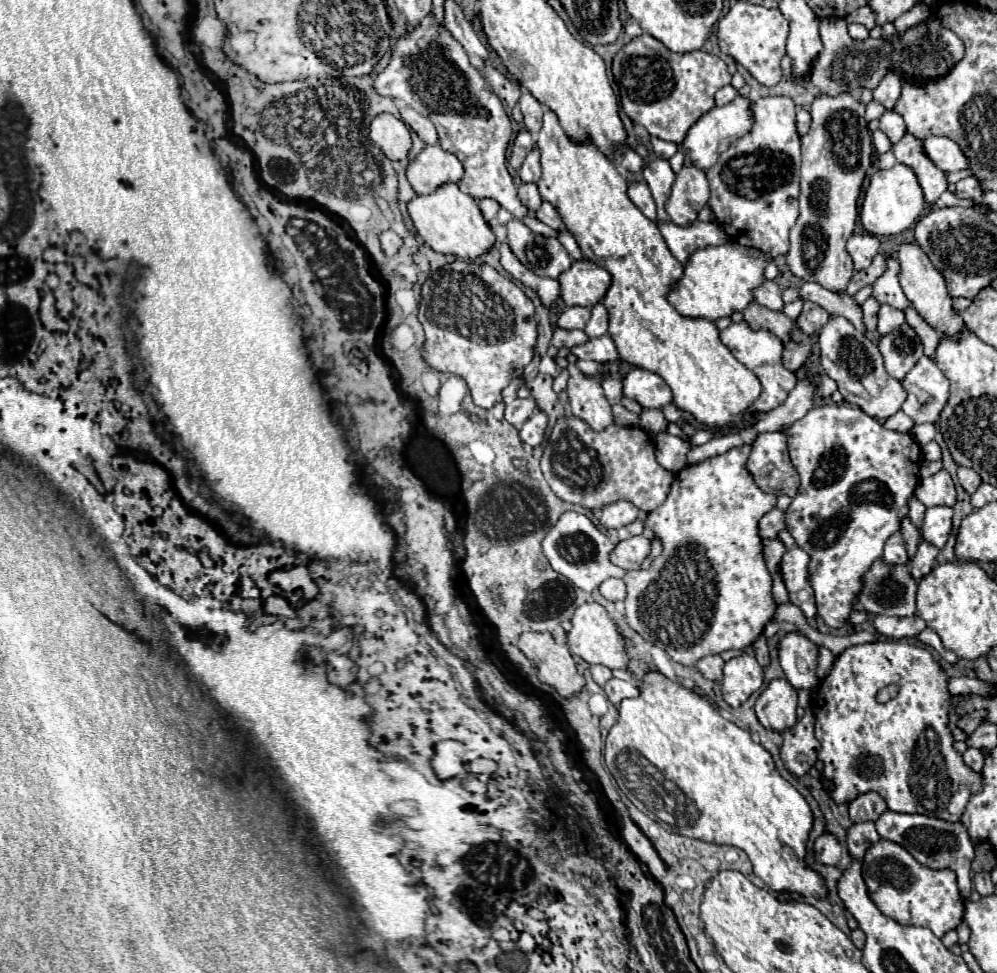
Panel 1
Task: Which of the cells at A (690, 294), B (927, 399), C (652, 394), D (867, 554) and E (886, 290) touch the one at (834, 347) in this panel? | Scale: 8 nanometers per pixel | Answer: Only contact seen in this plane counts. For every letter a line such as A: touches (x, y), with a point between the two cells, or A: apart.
A: apart
B: touches (906, 393)
C: apart
D: touches (864, 411)
E: apart

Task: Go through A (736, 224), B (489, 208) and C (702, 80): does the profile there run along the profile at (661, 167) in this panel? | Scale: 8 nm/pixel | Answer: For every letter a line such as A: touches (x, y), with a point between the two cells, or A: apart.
A: apart
B: apart
C: apart

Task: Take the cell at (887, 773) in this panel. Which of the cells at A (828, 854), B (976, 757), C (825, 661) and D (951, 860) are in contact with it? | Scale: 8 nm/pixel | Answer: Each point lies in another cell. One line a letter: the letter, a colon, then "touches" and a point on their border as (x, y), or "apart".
A: apart
B: touches (968, 765)
C: touches (829, 670)
D: touches (924, 814)

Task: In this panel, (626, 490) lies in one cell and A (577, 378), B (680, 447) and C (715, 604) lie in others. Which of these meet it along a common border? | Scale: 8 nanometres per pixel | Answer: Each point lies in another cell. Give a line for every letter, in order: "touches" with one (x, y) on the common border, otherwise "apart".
A: touches (589, 425)
B: touches (657, 460)
C: touches (665, 498)

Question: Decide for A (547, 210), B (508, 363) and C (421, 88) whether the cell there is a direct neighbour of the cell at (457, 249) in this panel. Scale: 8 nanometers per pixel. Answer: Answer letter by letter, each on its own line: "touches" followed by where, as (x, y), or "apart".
A: apart
B: touches (469, 260)
C: touches (465, 192)

